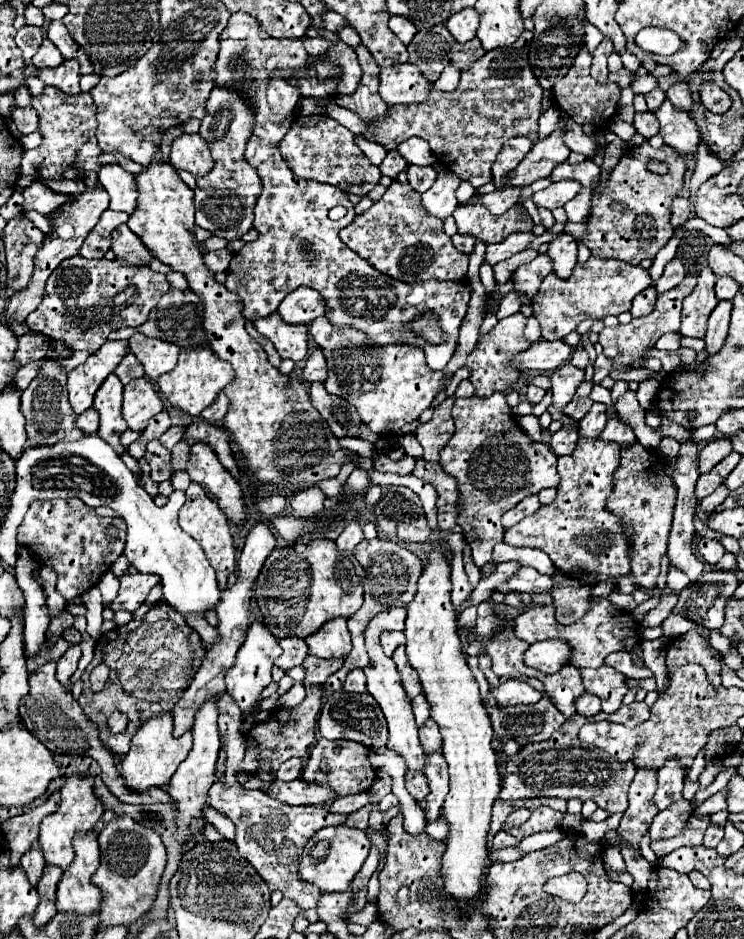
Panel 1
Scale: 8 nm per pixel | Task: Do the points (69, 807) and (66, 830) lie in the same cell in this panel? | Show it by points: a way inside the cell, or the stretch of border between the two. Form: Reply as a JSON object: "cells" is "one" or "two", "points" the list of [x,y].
{"cells":"one","points":[[73,819]]}

